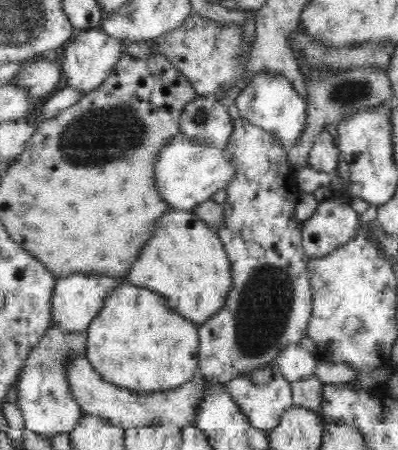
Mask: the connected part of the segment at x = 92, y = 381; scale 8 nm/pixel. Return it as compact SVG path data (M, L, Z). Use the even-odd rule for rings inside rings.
M86 356L71 358L67 366L67 380L71 385L71 394L74 394L75 401L79 403L84 415L109 419L112 423L123 426L125 430L162 424L174 425L180 429L194 425L204 393L207 393L207 386L221 384L204 378L197 370L190 382L173 389L155 393L136 393L104 380Z

